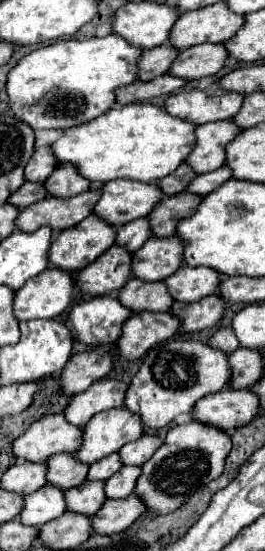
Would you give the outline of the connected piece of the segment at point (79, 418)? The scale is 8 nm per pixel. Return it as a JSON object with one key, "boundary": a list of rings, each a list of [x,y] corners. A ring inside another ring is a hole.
{"boundary":[[[117,379],[95,381],[87,391],[77,393],[65,409],[65,417],[73,425],[85,425],[95,413],[123,407],[127,385]]]}

